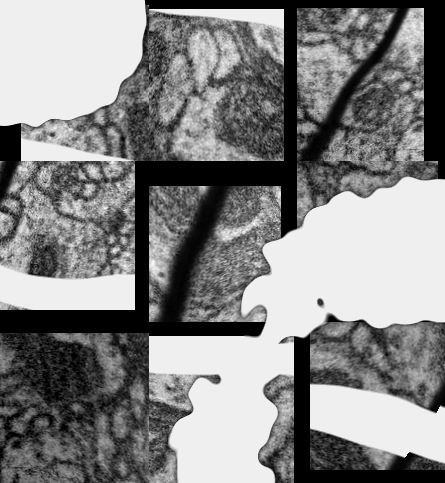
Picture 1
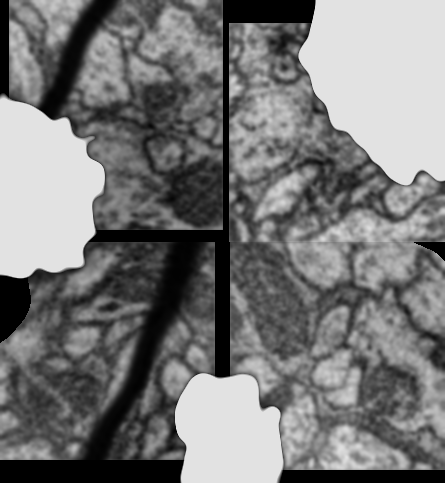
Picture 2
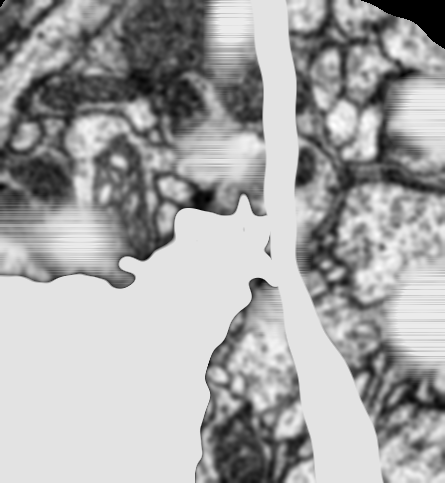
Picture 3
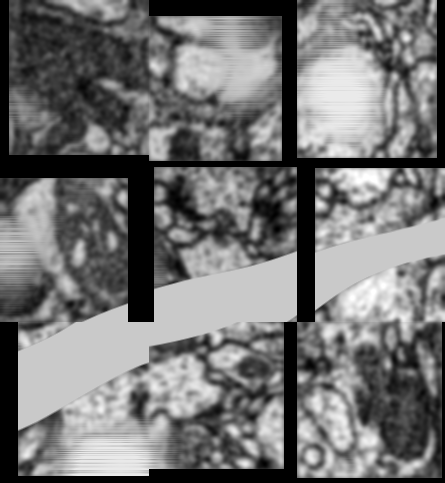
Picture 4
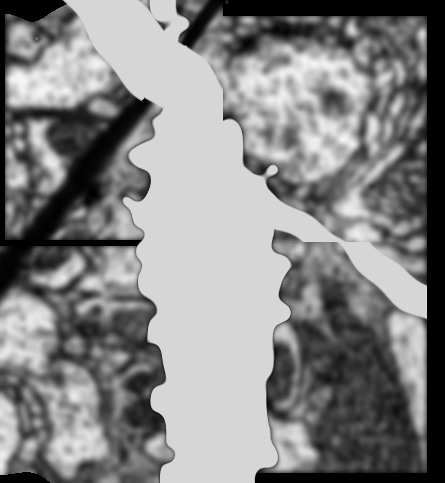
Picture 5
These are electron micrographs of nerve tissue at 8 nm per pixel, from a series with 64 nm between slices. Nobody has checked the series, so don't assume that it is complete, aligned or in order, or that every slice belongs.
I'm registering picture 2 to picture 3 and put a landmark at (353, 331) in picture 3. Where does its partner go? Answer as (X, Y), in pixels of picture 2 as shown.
(312, 122)

